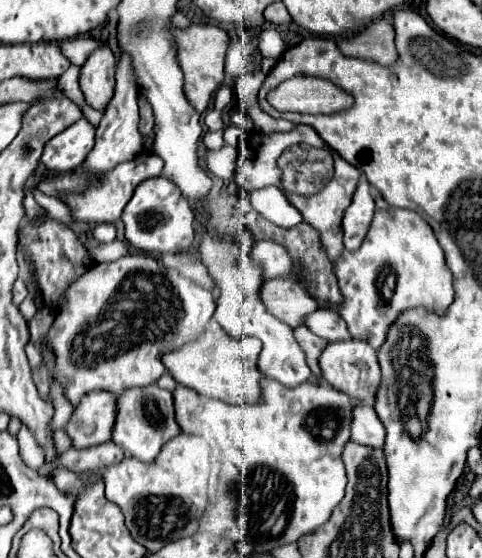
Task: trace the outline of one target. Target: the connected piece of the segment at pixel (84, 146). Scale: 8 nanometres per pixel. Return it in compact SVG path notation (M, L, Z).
M81 118L45 144L41 162L53 172L73 170L73 166L79 166L85 160L85 154L89 154L93 142L95 128L85 118Z

